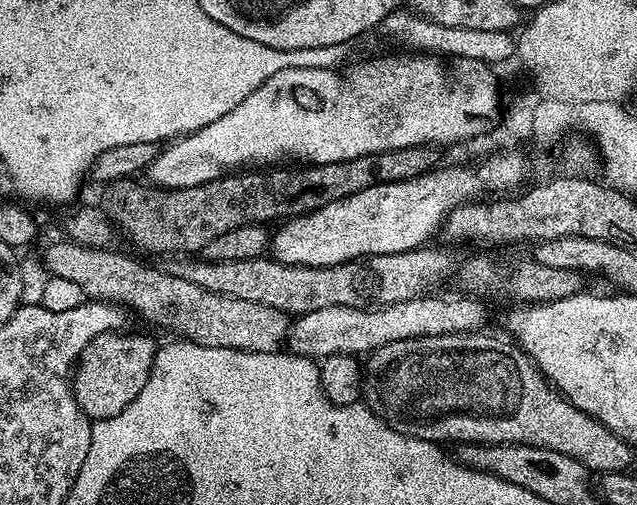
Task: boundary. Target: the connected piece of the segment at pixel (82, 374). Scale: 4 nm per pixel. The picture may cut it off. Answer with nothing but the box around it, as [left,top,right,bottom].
[73,331,156,422]

